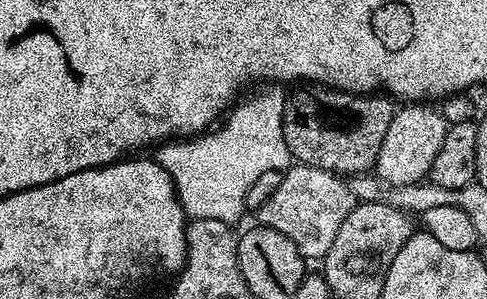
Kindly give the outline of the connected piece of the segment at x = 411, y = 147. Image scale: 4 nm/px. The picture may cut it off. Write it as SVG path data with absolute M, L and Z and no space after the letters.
M406 102L394 110L391 125L383 136L382 147L379 148L375 168L375 174L382 183L398 187L422 182L428 176L435 156L439 153L439 145L443 145L447 126L447 119L433 107L436 106L426 105L424 102Z

